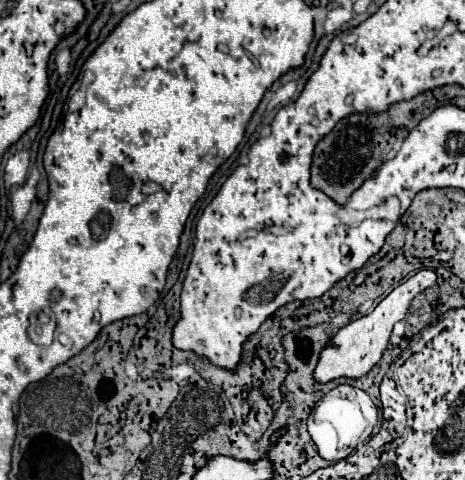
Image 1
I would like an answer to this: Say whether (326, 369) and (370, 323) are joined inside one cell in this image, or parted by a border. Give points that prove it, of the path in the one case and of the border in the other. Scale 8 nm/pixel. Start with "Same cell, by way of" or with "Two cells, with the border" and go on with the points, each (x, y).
Same cell, by way of (363, 334)

